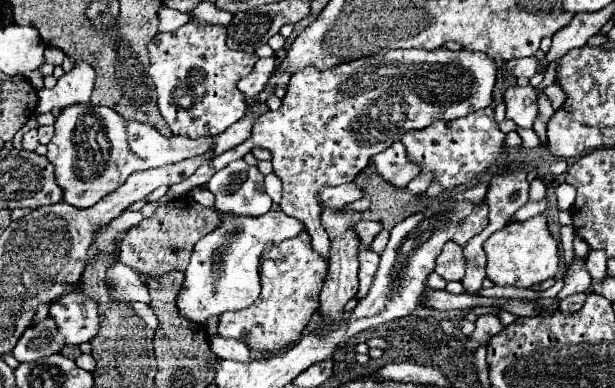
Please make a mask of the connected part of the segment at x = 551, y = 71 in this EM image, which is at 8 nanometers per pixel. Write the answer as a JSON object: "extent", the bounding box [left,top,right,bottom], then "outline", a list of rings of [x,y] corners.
{"extent":[534,59,559,98],"outline":[[[559,59],[550,64],[548,70],[544,74],[544,80],[541,84],[538,85],[538,88],[534,88],[534,92],[536,92],[536,98],[538,98],[538,94],[542,92],[542,89],[554,83],[554,80],[556,78],[556,66],[558,65],[558,63]]]}

